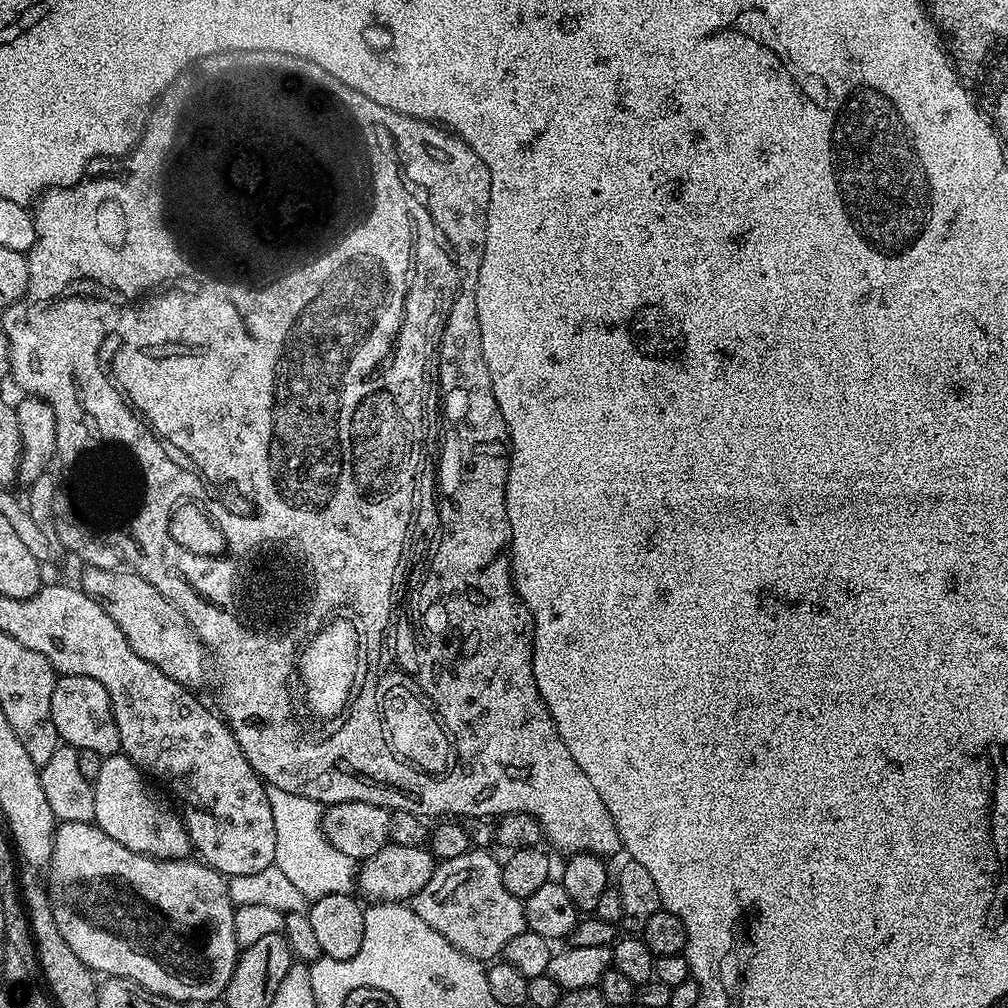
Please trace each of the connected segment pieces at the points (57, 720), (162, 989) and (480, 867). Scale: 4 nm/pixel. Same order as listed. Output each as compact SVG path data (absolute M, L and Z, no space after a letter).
M61 675L50 698L50 714L61 741L77 750L94 750L99 756L114 756L121 751L118 726L114 722L110 694L102 682L85 676Z
M63 822L56 829L52 862L46 869L46 875L49 880L47 883L51 888L52 913L58 922L58 930L62 930L62 938L66 938L70 950L74 950L74 954L78 954L78 958L82 958L84 965L91 968L93 973L103 974L108 978L121 976L124 979L132 979L138 986L152 991L154 995L162 995L166 999L179 1001L184 1006L187 1006L191 1000L196 1004L205 1003L204 1005L207 1005L209 1002L223 997L226 986L234 974L238 955L234 932L236 908L228 893L228 880L208 867L207 864L196 858L165 860L155 856L143 856L137 852L126 850L126 846L122 846L122 842L114 842L114 838L110 838L110 834L106 834L101 828L96 827L95 823Z
M469 850L466 854L458 854L458 858L450 858L449 860L441 860L436 865L434 874L430 878L430 882L426 882L426 886L422 886L422 890L418 890L418 894L413 896L410 901L411 908L416 911L418 918L422 918L422 922L426 922L426 926L430 926L434 930L438 930L438 934L442 934L442 938L446 938L446 942L450 942L450 946L454 946L458 950L462 950L467 956L473 956L481 962L492 962L503 953L504 948L514 938L518 938L518 934L522 934L527 929L528 923L524 917L524 905L517 896L510 894L510 890L506 890L506 882L502 882L502 864L498 859L492 857L493 853L488 850Z

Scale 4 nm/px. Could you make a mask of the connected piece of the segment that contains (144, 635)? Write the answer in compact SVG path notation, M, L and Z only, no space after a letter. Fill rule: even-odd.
M85 567L83 571L78 581L79 587L90 598L94 598L94 602L98 602L98 606L102 606L110 618L114 618L118 630L122 630L126 642L130 642L134 654L158 666L166 678L174 678L174 682L183 688L196 690L203 682L204 671L208 668L204 661L204 643L196 637L195 630L168 597L160 593L159 587L151 579L143 580L144 576L136 570L124 572L120 568L98 570Z

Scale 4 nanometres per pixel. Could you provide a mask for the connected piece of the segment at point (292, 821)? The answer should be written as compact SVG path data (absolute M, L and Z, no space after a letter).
M268 784L267 790L270 814L274 814L275 867L290 878L292 885L298 886L309 902L351 889L356 884L358 864L327 841L321 824L325 809L317 800L302 798L300 792L291 792L278 784Z

